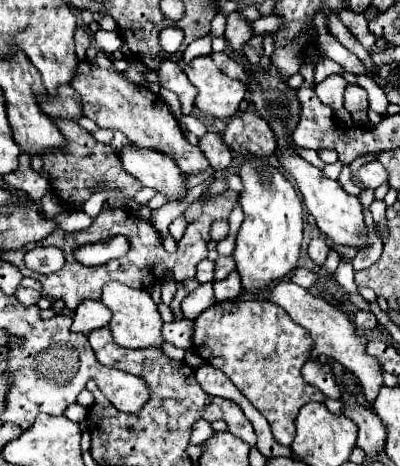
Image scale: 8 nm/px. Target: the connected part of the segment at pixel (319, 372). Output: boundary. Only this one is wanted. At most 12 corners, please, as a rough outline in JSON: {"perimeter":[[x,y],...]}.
{"perimeter":[[306,361],[304,380],[324,396],[340,398],[332,368]]}

